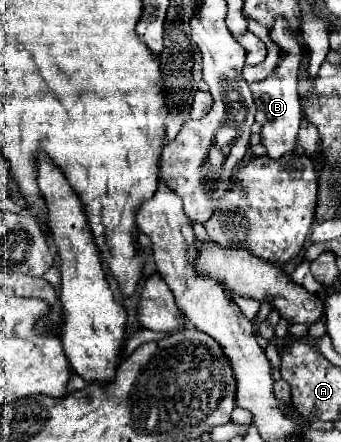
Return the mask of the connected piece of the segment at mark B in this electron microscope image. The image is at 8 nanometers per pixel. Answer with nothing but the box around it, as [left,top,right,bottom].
[252,20,302,160]

